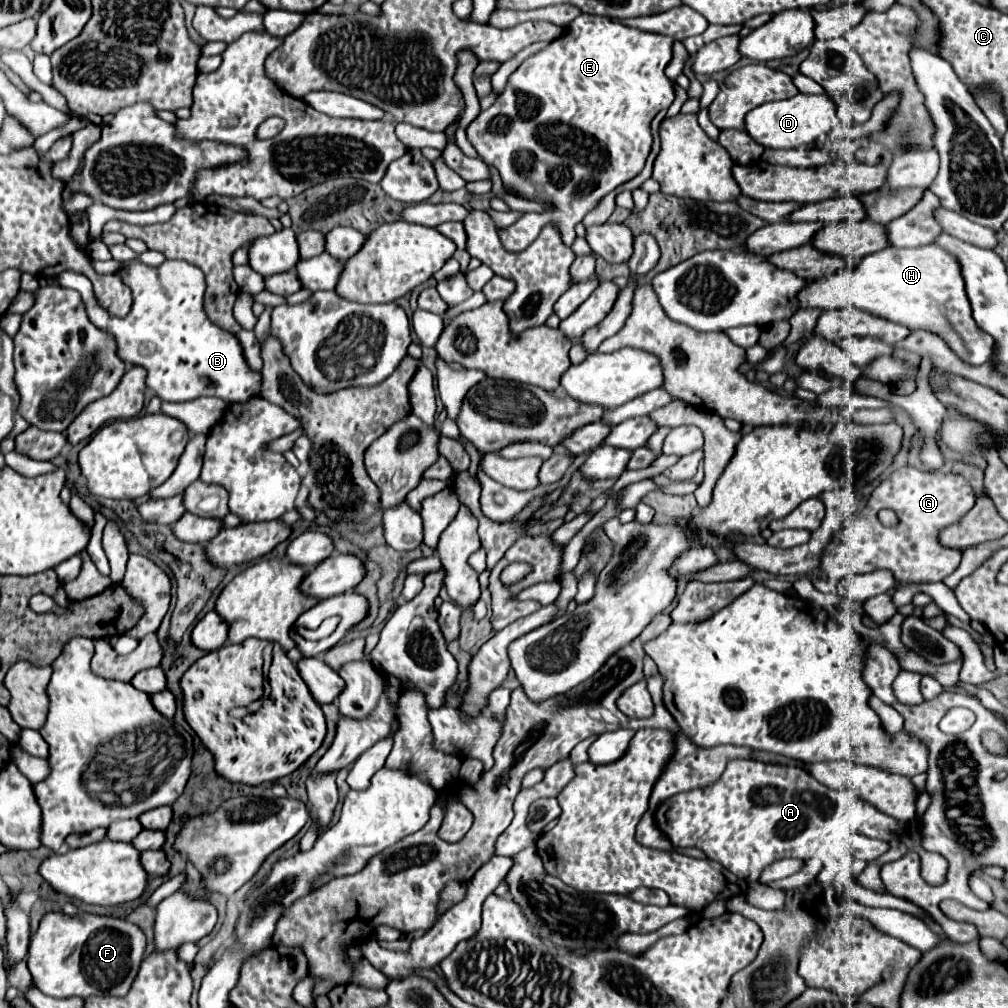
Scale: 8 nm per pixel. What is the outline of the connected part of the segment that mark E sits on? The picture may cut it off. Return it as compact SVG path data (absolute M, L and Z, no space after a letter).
M580 14L562 36L522 62L508 78L508 84L496 102L488 110L482 110L466 128L470 144L486 164L498 168L504 186L522 194L522 198L550 206L546 212L522 214L512 226L498 230L502 246L508 252L528 248L548 222L556 222L564 234L564 244L572 246L576 240L576 224L582 222L608 192L640 174L652 146L650 122L674 100L674 86L664 74L664 68L672 60L672 42L674 38L664 34L644 32L606 16Z

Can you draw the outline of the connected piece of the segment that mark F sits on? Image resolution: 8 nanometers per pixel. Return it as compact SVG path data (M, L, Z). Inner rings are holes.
M50 912L30 938L28 970L36 988L52 998L88 998L92 994L124 996L136 978L144 946L142 930L126 920L86 912L70 918L62 912Z

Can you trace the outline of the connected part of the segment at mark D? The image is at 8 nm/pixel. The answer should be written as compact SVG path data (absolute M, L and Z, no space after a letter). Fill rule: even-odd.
M796 94L788 100L774 100L750 110L744 118L746 132L754 138L754 142L762 144L764 148L798 148L814 142L822 132L830 132L838 124L836 106L826 96L808 96Z

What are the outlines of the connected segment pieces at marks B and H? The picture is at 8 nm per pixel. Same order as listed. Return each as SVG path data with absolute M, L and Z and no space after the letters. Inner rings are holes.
M130 260L122 262L118 276L132 290L134 298L132 310L126 318L106 316L106 312L94 302L90 280L84 274L64 270L58 274L58 282L64 288L74 288L80 292L90 322L114 336L118 344L116 354L120 360L146 368L146 386L150 390L154 390L166 402L186 402L200 396L216 396L226 404L238 404L260 396L262 376L248 366L240 340L208 322L202 310L206 282L198 268L184 260L166 260L156 268L146 266L140 260Z
M936 244L918 248L886 248L876 254L868 254L852 268L808 282L800 294L796 294L796 306L800 306L800 310L836 310L856 306L880 318L900 322L912 330L928 330L948 342L960 358L976 366L984 364L994 354L992 336L980 330L972 318L958 262Z

